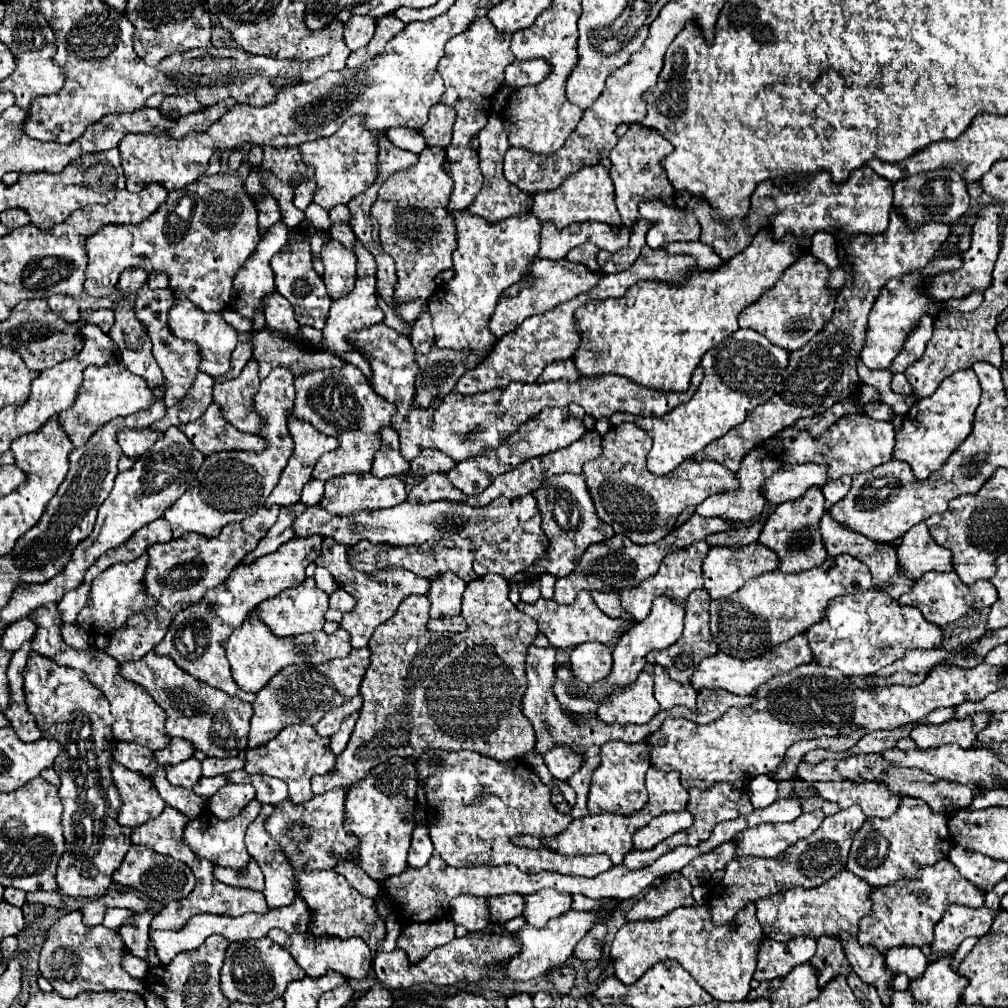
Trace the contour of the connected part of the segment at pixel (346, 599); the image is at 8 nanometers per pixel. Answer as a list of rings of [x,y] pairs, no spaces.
[[[336,589],[332,595],[330,595],[330,607],[340,611],[340,613],[346,613],[346,611],[352,611],[356,607],[356,599],[350,597],[344,589]]]

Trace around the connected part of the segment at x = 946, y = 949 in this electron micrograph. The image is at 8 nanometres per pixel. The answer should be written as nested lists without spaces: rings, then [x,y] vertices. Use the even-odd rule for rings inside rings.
[[[952,905],[934,929],[936,937],[934,937],[932,955],[928,957],[928,961],[954,953],[966,937],[986,935],[990,931],[990,925],[996,913],[998,911],[990,911],[986,907],[970,909],[962,905]]]

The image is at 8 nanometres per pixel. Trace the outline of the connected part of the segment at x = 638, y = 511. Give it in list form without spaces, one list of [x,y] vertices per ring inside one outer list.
[[[622,423],[618,427],[610,427],[604,435],[602,455],[584,465],[584,479],[598,517],[616,533],[626,535],[638,545],[656,543],[666,537],[686,507],[698,505],[710,495],[736,489],[736,475],[716,461],[698,463],[691,458],[682,463],[683,467],[688,467],[686,475],[682,473],[682,465],[668,477],[652,475],[646,469],[646,455],[652,444],[652,437],[646,435],[636,423]]]

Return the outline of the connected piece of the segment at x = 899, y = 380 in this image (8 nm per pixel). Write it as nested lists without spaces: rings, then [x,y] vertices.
[[[896,373],[896,375],[892,377],[892,391],[896,391],[896,393],[904,393],[904,395],[912,393],[912,389],[910,389],[910,383],[906,381],[904,373]]]

